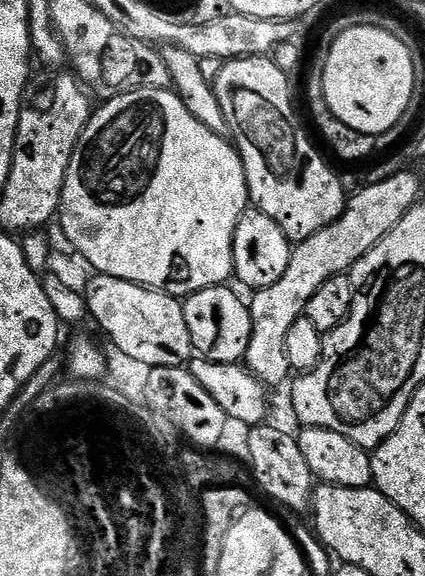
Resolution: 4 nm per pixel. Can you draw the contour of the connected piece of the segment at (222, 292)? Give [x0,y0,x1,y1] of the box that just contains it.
[183,284,252,365]

